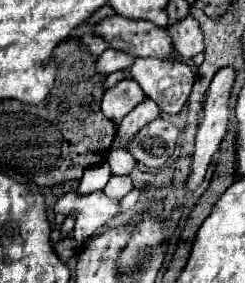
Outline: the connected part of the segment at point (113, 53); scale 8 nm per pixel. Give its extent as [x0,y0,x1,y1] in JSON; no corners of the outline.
[95,50,133,74]

